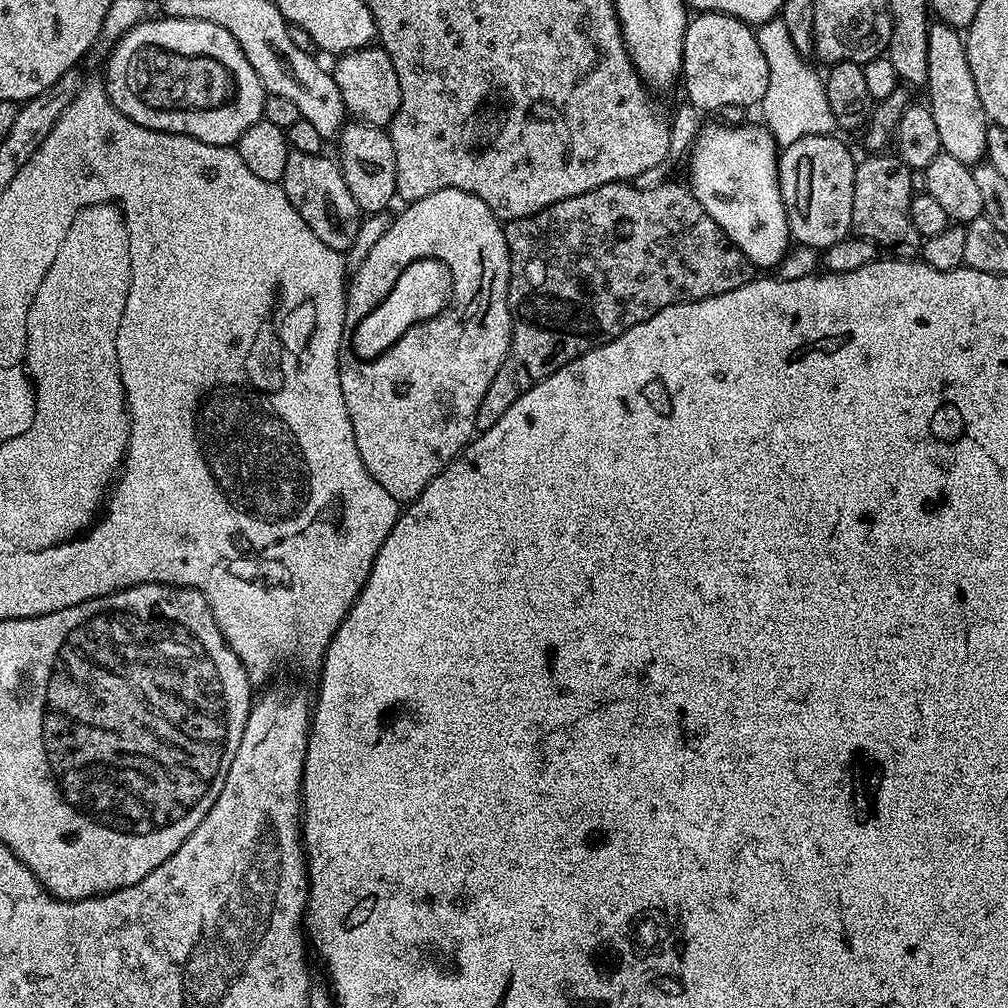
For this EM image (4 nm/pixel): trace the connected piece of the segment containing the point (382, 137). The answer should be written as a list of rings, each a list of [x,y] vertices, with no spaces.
[[[348,122],[340,129],[339,144],[338,163],[344,172],[346,186],[350,186],[350,194],[354,194],[354,202],[358,202],[361,213],[383,213],[384,207],[396,196],[396,167],[391,135],[383,127],[374,124]]]

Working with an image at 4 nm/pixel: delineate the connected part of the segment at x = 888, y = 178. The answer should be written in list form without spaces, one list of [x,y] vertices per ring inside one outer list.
[[[868,154],[857,163],[854,174],[854,206],[852,207],[852,232],[869,240],[877,249],[892,248],[896,258],[912,258],[921,251],[922,238],[914,230],[914,218],[910,218],[910,202],[913,169],[907,168],[895,154]]]

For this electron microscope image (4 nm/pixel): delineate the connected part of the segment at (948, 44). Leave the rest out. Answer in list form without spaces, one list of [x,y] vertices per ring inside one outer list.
[[[932,22],[928,25],[927,92],[926,103],[934,114],[942,151],[950,154],[950,158],[958,158],[958,162],[969,166],[981,163],[988,151],[990,121],[978,98],[974,74],[970,74],[970,62],[964,49],[964,36],[949,24]]]

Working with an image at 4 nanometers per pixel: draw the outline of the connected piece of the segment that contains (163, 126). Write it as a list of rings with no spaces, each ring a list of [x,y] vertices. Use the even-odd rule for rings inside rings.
[[[146,18],[116,41],[108,60],[106,87],[110,102],[126,118],[159,132],[177,132],[223,148],[236,141],[259,122],[264,114],[264,83],[254,74],[254,66],[242,54],[242,46],[222,26],[211,22]]]

